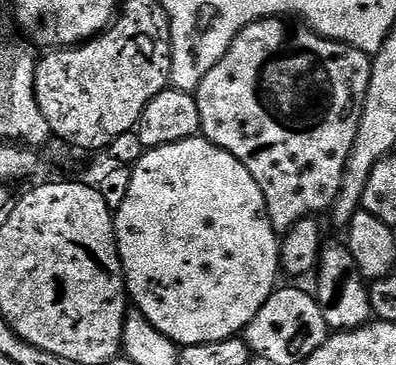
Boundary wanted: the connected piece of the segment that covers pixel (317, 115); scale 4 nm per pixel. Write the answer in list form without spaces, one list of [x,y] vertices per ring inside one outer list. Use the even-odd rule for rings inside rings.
[[[283,17],[262,19],[241,29],[241,33],[237,33],[233,45],[229,45],[225,57],[221,57],[221,61],[217,61],[217,65],[213,65],[213,69],[209,69],[209,73],[205,73],[201,85],[193,92],[197,101],[197,109],[201,109],[199,130],[202,138],[225,149],[225,153],[237,157],[237,161],[241,161],[241,165],[245,165],[245,169],[249,169],[253,181],[257,181],[257,185],[265,197],[269,221],[279,233],[288,231],[297,221],[318,216],[320,214],[318,211],[326,212],[334,203],[343,184],[345,165],[349,161],[349,153],[353,149],[353,137],[357,137],[361,109],[365,101],[365,93],[369,89],[372,61],[372,56],[367,55],[361,49],[351,47],[348,43],[338,43],[335,39],[327,39],[310,26],[307,26],[308,28],[294,27],[293,24],[287,22],[291,21]]]

